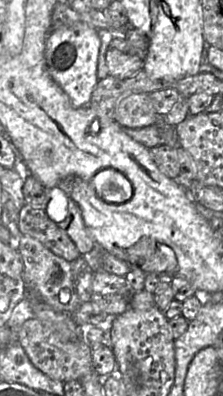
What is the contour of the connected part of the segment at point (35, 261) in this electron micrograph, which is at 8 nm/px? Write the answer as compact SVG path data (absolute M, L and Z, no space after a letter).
M27 235L20 236L18 252L23 261L25 298L27 291L37 291L53 309L70 314L89 301L94 272L82 256L73 261L67 261L55 255L37 239Z

